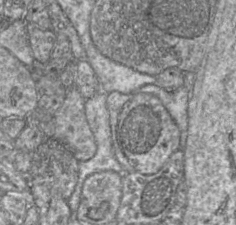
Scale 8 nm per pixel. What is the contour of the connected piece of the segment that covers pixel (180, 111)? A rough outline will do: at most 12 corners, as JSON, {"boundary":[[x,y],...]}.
{"boundary":[[144,85],[138,93],[157,97],[181,133],[188,125],[190,89]]}

